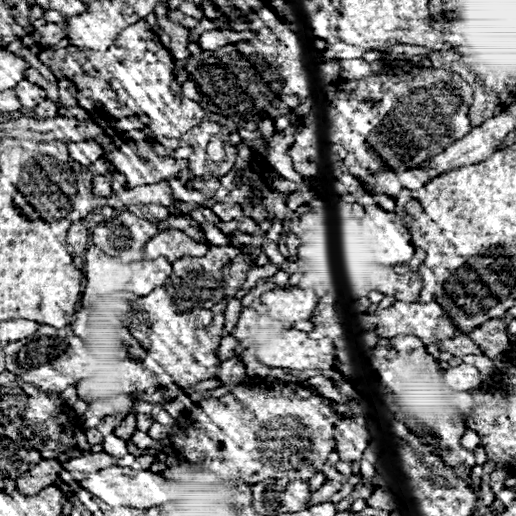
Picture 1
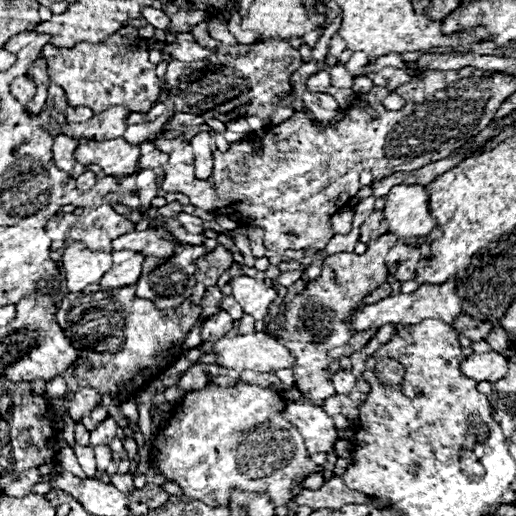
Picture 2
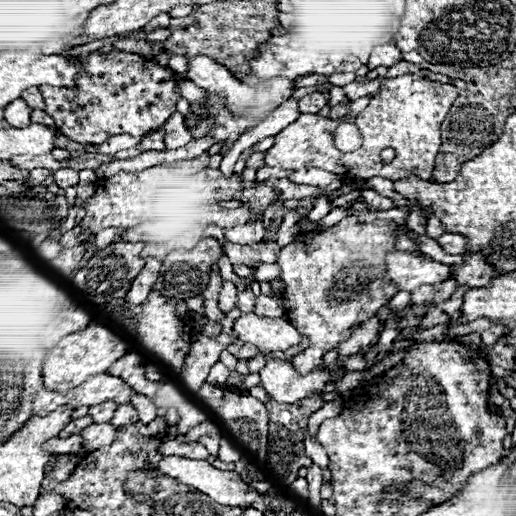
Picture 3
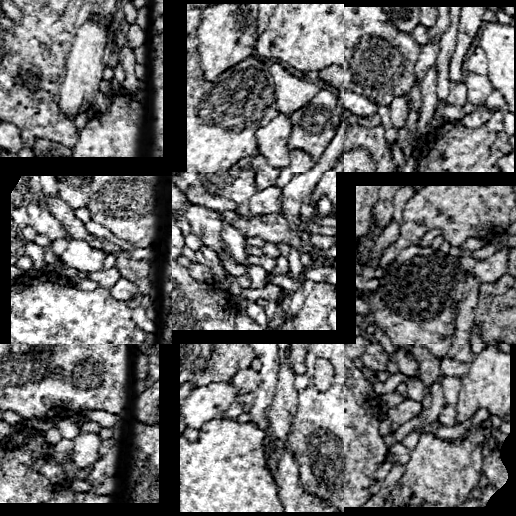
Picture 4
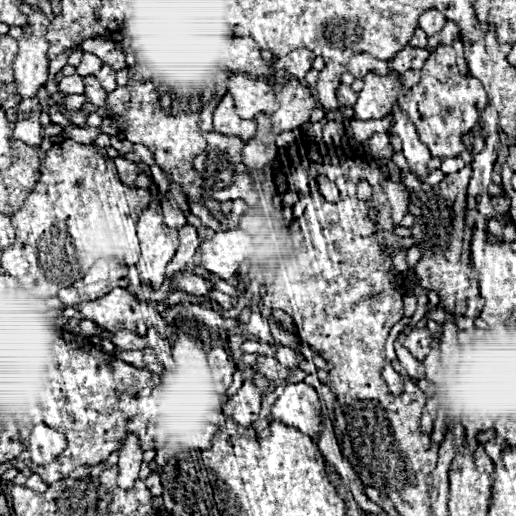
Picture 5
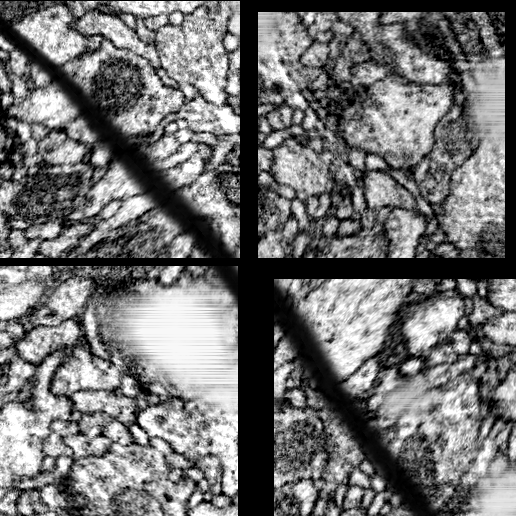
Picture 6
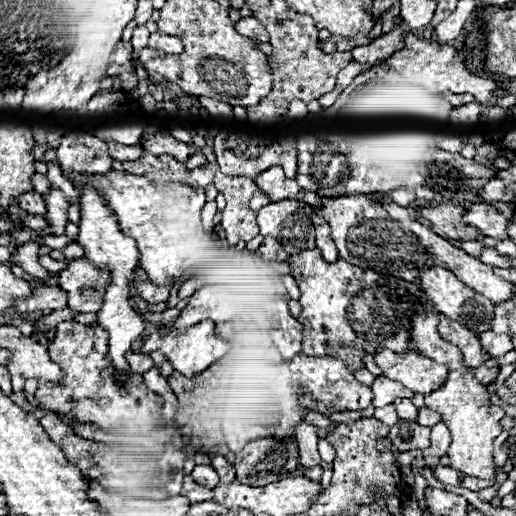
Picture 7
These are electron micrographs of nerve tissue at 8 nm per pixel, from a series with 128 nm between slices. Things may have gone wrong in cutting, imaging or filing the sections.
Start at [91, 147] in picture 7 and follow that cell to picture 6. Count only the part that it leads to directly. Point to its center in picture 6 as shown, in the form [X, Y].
[406, 229]

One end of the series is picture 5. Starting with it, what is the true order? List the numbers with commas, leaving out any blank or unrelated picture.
5, 2, 1, 4, 3, 6, 7

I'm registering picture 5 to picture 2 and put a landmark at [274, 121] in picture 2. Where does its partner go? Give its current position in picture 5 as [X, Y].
[403, 287]

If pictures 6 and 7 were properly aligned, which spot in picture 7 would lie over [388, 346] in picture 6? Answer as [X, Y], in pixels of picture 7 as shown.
[129, 275]

